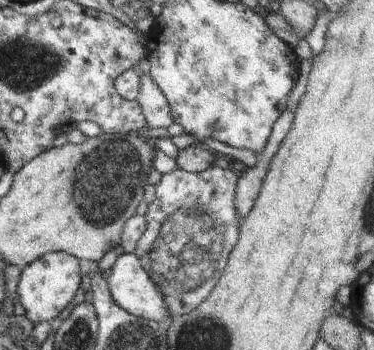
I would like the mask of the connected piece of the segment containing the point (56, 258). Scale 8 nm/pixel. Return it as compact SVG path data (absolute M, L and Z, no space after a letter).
M66 253L45 254L21 271L17 298L25 309L24 316L33 324L53 321L57 316L65 315L77 290L86 284L85 278L80 276L78 260Z

